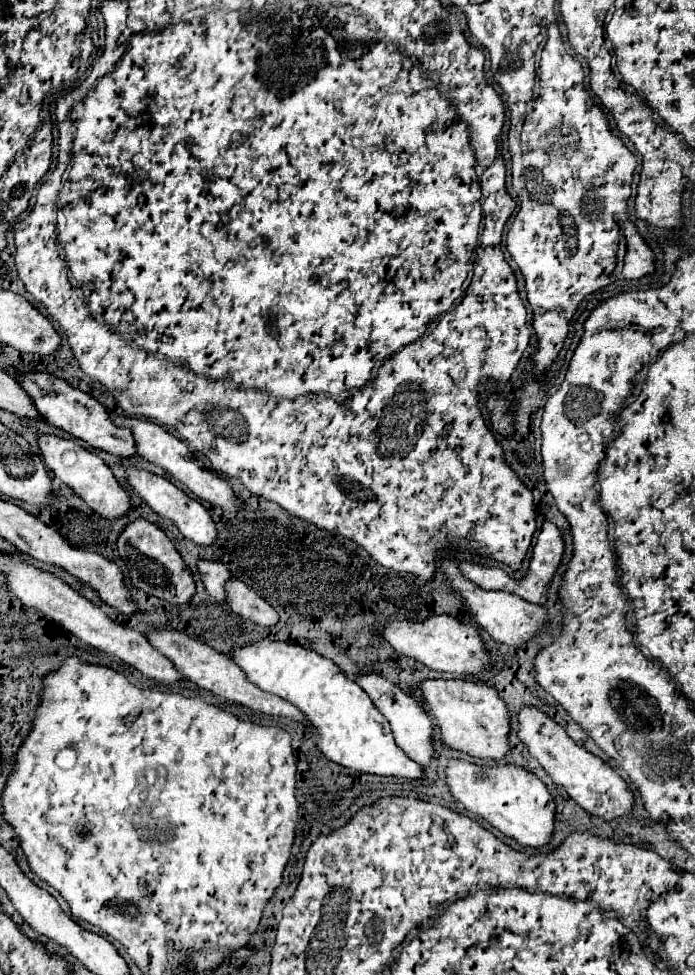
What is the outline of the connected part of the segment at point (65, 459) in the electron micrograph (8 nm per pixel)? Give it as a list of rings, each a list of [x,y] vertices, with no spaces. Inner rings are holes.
[[[40,434],[38,436],[38,448],[42,452],[42,460],[44,464],[54,472],[56,478],[60,478],[66,486],[70,486],[74,492],[78,492],[78,496],[100,516],[104,518],[116,518],[122,516],[128,508],[130,508],[130,498],[124,492],[124,488],[116,482],[114,474],[110,472],[110,468],[104,464],[102,458],[98,458],[96,454],[88,452],[86,448],[82,448],[78,442],[74,440],[64,440],[58,438],[54,434]]]

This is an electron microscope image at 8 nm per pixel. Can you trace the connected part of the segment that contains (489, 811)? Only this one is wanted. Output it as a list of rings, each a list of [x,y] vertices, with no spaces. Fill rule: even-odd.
[[[450,758],[446,764],[446,786],[452,798],[472,814],[482,816],[502,834],[518,840],[522,846],[544,846],[554,830],[554,800],[546,784],[530,770],[514,764],[478,766],[460,758]]]

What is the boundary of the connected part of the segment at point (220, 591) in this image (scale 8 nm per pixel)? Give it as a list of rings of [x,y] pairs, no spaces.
[[[202,558],[196,562],[196,566],[198,566],[200,580],[202,580],[204,588],[208,590],[208,594],[212,598],[216,598],[218,602],[222,602],[224,600],[224,582],[232,576],[230,570],[220,562],[202,560]]]

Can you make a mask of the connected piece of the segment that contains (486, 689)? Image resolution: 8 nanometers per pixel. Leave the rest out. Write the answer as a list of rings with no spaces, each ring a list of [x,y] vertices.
[[[462,678],[452,680],[422,680],[418,684],[428,712],[434,716],[444,744],[468,752],[478,758],[502,758],[508,752],[508,708],[498,698],[498,692],[486,682],[470,682]]]

